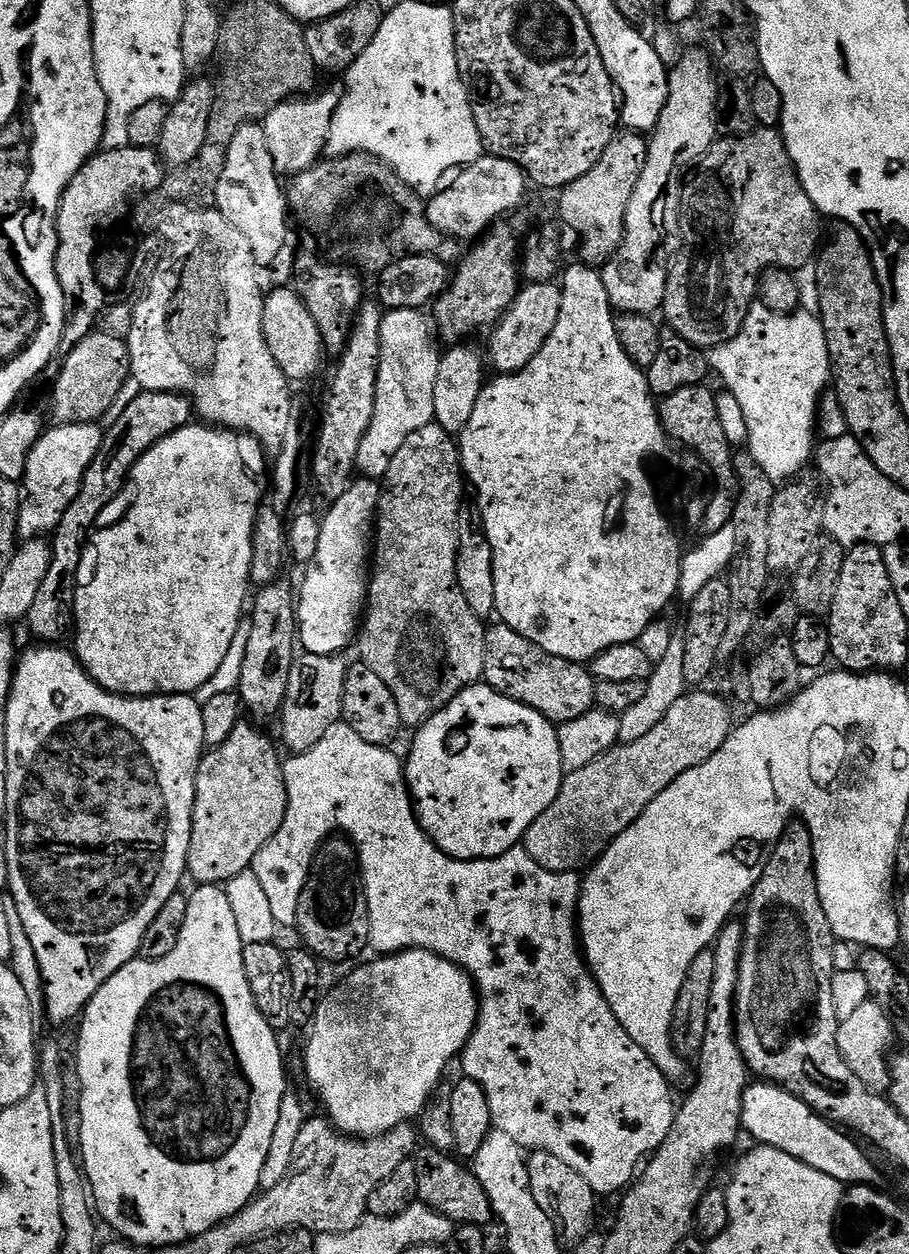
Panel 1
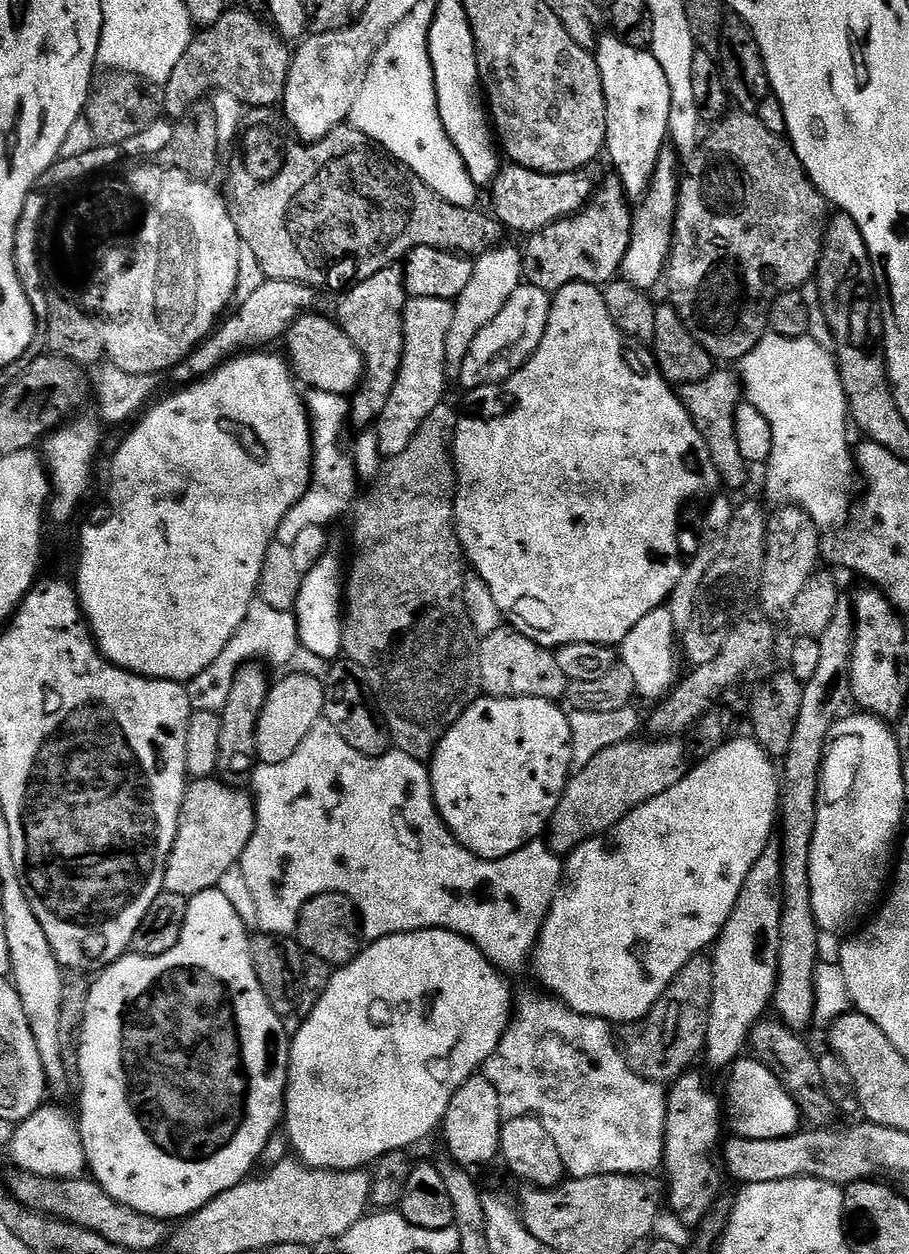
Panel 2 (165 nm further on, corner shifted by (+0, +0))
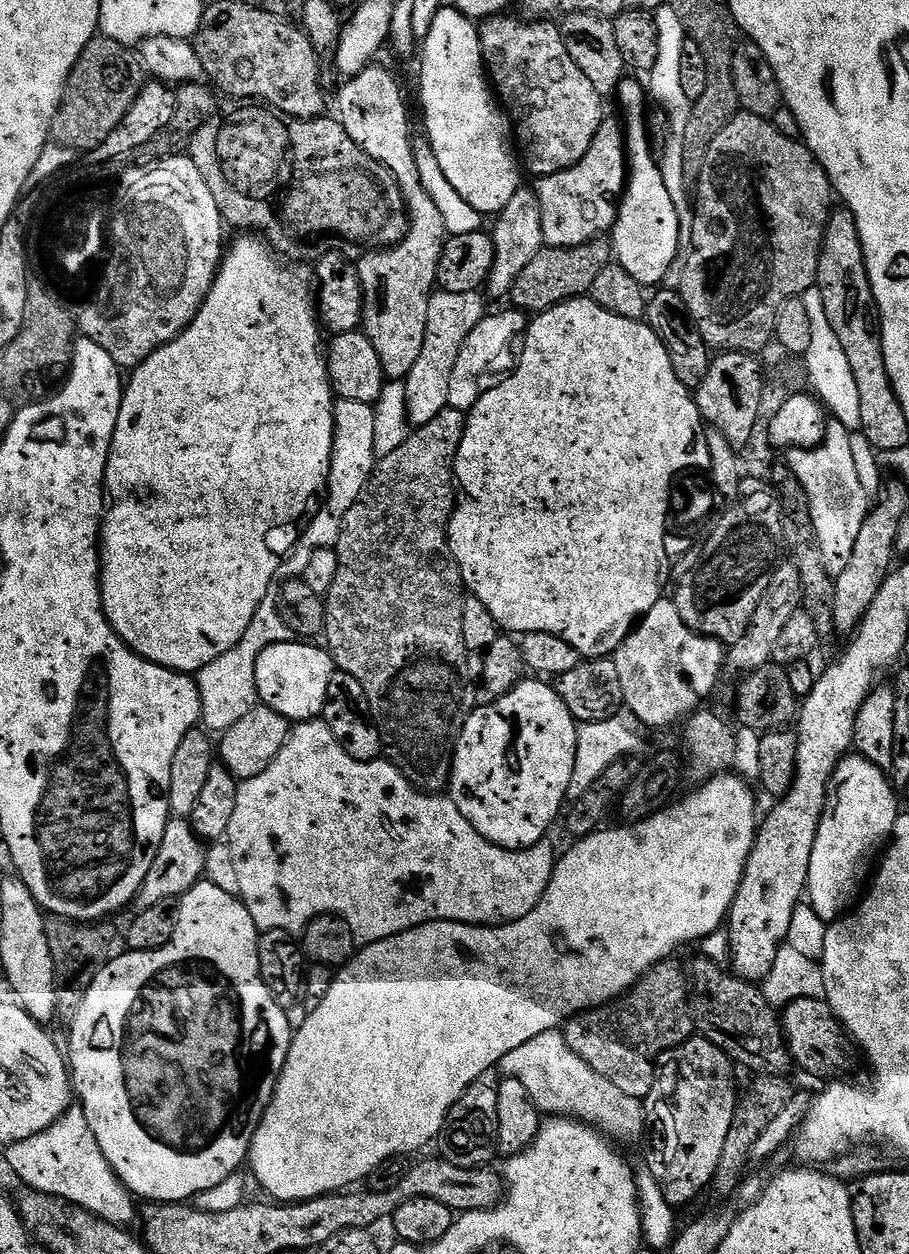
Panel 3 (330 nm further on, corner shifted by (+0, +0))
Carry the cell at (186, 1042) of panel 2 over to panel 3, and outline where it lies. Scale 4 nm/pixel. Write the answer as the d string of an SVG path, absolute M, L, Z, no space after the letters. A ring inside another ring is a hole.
M207 878L201 879L184 896L179 897L176 913L176 929L172 940L153 952L125 951L111 960L88 988L87 994L80 1000L78 1010L70 1018L72 1033L66 1044L66 1060L70 1065L70 1079L75 1099L80 1100L79 1107L98 1138L100 1152L116 1171L116 1177L127 1186L133 1197L141 1201L159 1202L161 1205L188 1202L199 1198L206 1190L214 1190L218 1182L237 1175L248 1158L248 1147L252 1145L252 1135L264 1117L264 1111L276 1089L278 1078L286 1066L290 1046L294 1035L294 1024L288 1021L289 1013L274 1002L266 982L260 977L258 966L258 929L250 910L241 902L239 895L221 890L211 884Z

